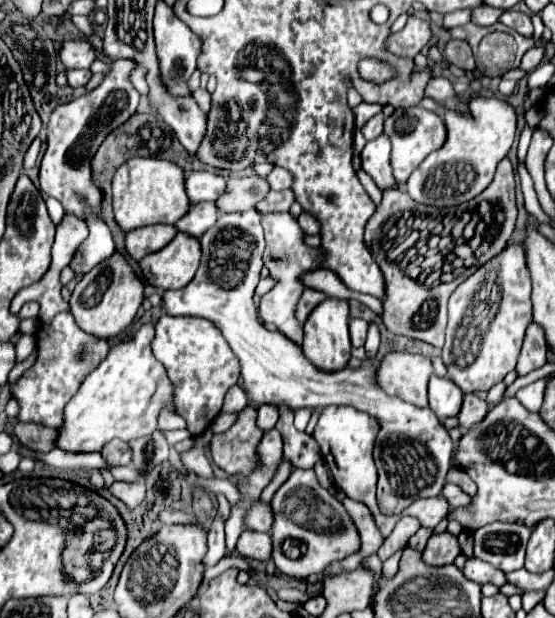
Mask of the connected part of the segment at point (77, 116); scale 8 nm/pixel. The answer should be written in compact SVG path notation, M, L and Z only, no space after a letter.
M117 59L111 63L111 71L105 75L99 87L73 99L69 103L57 105L47 123L47 151L39 167L41 191L63 203L67 213L79 215L83 219L85 203L99 215L101 191L91 183L91 159L99 149L99 143L109 131L125 123L139 105L139 91L129 81L131 71L137 69L133 59Z

